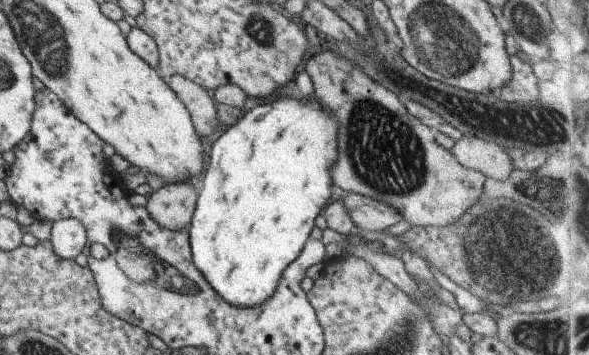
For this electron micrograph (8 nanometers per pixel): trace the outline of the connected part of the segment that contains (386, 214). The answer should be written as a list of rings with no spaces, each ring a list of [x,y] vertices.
[[[348,192],[346,196],[340,198],[348,217],[355,223],[355,230],[360,227],[364,231],[384,231],[386,227],[398,223],[403,217],[390,204],[366,197],[357,193]]]

